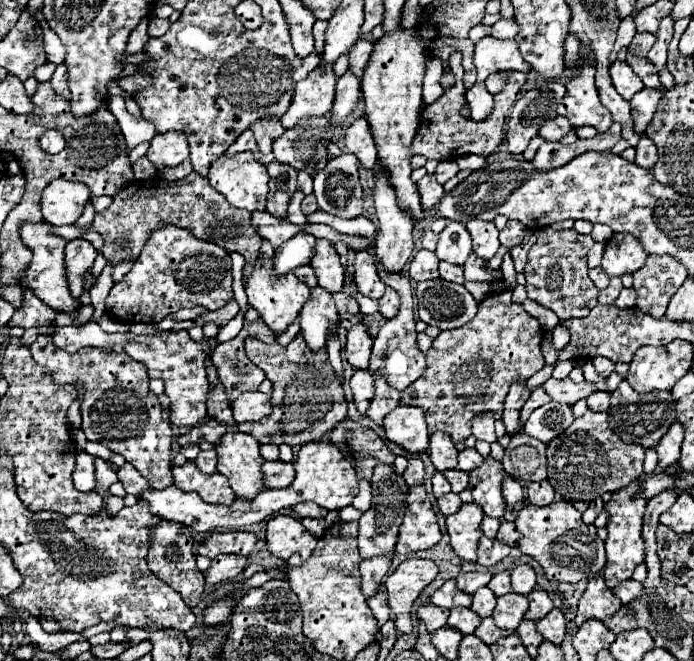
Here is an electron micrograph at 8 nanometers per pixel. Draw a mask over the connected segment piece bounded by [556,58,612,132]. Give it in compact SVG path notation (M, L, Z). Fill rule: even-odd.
M586 60L578 64L578 70L566 82L566 96L560 100L556 112L570 120L572 126L594 126L604 132L612 124L612 116L598 98L594 84L594 62Z

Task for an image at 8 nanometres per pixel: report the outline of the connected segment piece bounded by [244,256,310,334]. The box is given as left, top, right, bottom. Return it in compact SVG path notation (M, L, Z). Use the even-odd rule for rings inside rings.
M262 256L262 258L256 260L252 274L246 276L244 288L246 288L246 294L248 294L250 306L254 306L254 310L258 310L258 314L262 316L262 320L276 334L284 332L288 328L288 324L292 324L298 318L298 312L302 310L304 302L310 298L310 288L302 280L298 280L294 276L294 272L278 276L274 272L274 268L272 268L270 258L266 258L266 256Z

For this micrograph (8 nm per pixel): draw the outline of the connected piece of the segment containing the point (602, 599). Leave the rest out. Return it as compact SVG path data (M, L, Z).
M598 574L596 578L592 578L588 582L588 588L586 588L586 592L582 594L582 598L578 602L578 614L576 614L574 622L578 626L582 626L584 620L588 620L588 618L604 620L604 618L612 616L618 608L620 608L620 600L606 586L604 576Z

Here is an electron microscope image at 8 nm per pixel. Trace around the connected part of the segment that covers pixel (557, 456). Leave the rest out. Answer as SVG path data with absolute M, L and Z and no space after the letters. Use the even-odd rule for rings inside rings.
M588 410L582 418L548 444L548 482L568 502L592 502L594 496L616 492L638 480L644 466L644 448L622 442L608 426L606 412Z

